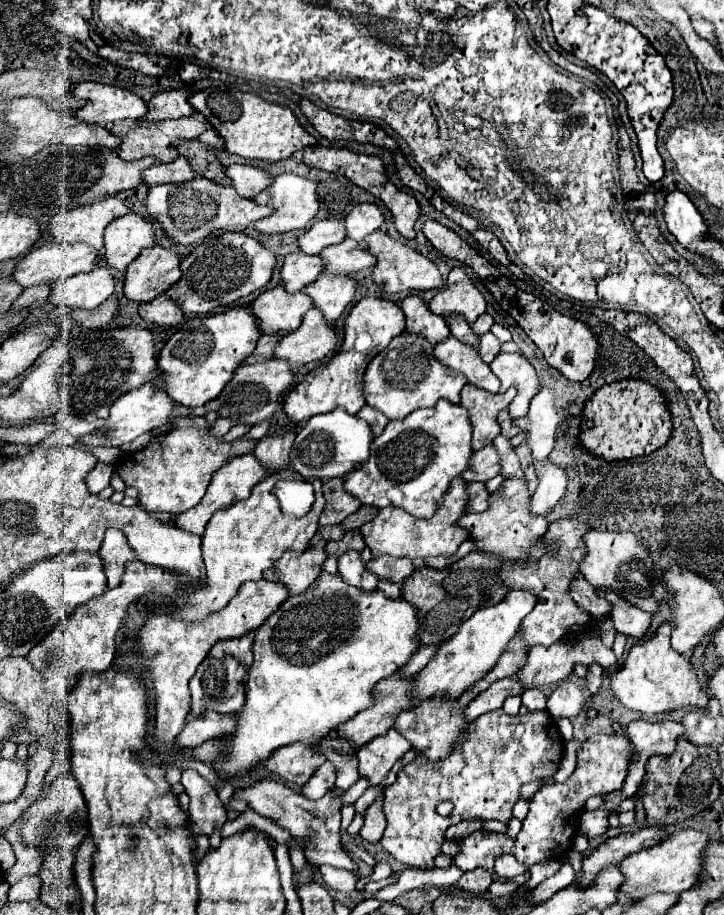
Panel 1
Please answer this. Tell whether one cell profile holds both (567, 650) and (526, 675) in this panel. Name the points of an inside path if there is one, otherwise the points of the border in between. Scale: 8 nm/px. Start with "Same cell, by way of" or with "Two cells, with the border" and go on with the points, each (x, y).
Same cell, by way of (553, 657)

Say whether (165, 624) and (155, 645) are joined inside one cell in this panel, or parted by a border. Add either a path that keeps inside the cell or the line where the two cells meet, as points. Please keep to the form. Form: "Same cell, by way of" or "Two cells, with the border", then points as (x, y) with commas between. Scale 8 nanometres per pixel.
Same cell, by way of (157, 633)

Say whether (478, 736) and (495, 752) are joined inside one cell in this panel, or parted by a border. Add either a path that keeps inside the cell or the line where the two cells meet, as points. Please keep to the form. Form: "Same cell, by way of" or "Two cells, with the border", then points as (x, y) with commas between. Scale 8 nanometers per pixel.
Same cell, by way of (494, 737)

